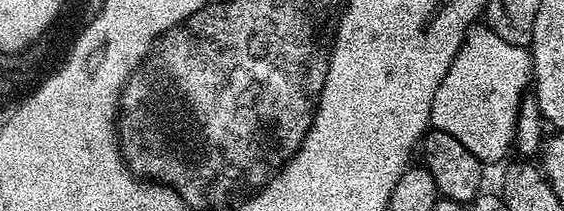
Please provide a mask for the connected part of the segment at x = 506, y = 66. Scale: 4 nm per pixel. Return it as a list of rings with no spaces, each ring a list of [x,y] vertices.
[[[476,24],[464,36],[457,56],[453,56],[453,64],[449,64],[449,72],[445,72],[445,80],[441,80],[441,88],[437,88],[433,96],[430,125],[441,132],[449,132],[453,140],[461,140],[479,162],[499,162],[507,153],[512,153],[519,106],[528,93],[532,78],[530,49],[509,44],[509,40],[501,40],[490,26]]]

